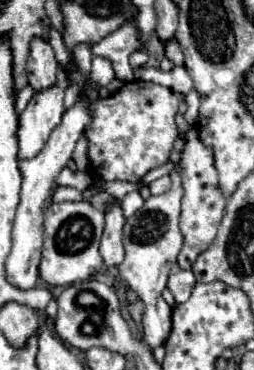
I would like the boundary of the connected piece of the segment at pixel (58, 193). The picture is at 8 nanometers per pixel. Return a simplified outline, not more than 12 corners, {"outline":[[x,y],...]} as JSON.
{"outline":[[57,187],[53,201],[79,201],[81,191],[73,187]]}

